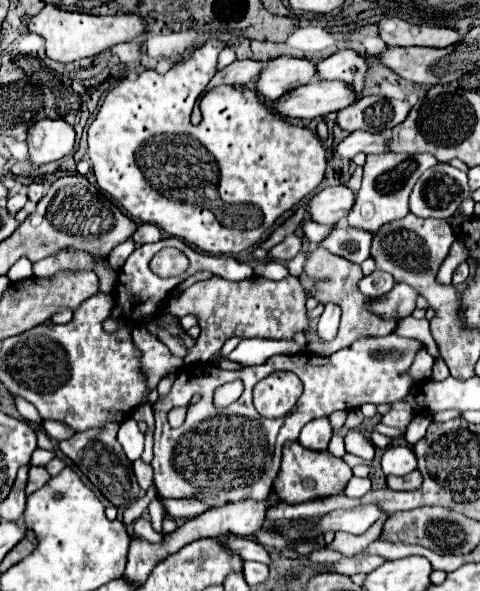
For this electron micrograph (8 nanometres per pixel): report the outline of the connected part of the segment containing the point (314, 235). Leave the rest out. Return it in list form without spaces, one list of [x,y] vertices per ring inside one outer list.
[[[313,220],[303,222],[303,234],[313,242],[319,244],[319,240],[327,238],[327,232],[331,232],[331,224],[315,224]]]

